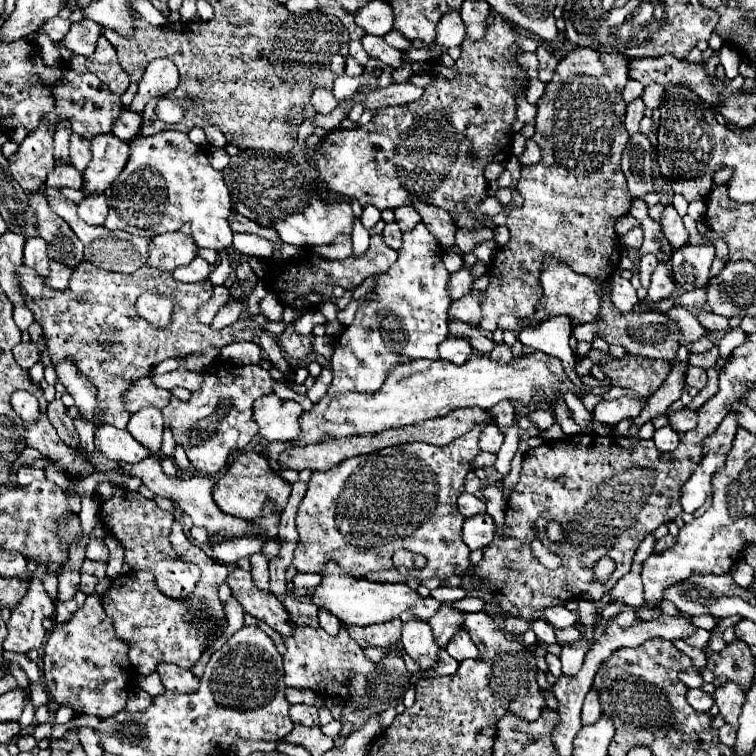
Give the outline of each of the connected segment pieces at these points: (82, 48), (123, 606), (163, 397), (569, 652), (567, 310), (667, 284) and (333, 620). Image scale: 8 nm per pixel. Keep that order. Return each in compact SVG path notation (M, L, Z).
M89 19L71 23L69 33L65 35L65 41L61 41L61 45L73 51L75 55L91 55L95 51L95 43L101 31L103 27L95 25L95 21L89 21Z
M179 521L173 523L169 541L173 543L173 549L183 561L197 563L201 569L201 581L197 583L193 599L175 601L165 597L163 593L159 593L159 589L153 583L153 575L147 571L129 571L113 579L109 591L101 595L105 613L115 621L117 635L129 643L129 659L141 675L153 673L161 661L175 663L183 669L191 669L199 661L209 641L219 639L227 627L223 603L217 597L217 587L229 575L227 565L213 561L205 555L205 551L191 545Z
M143 377L141 381L135 381L127 391L125 391L125 409L129 413L137 413L139 409L145 407L155 407L163 409L171 399L171 391L159 389L153 385L151 377Z
M583 629L583 637L579 641L571 643L571 647L563 647L563 653L559 657L563 665L563 675L575 675L581 669L585 653L593 645L589 637L593 637L593 629Z
M549 259L549 265L545 265L545 271L541 273L541 285L543 285L543 297L537 303L535 313L521 319L521 327L537 327L543 321L547 321L549 317L557 317L557 315L569 317L571 325L589 323L597 317L597 313L599 313L599 295L601 295L605 283L595 283L589 277L573 273L569 269L569 265Z
M659 263L655 273L653 273L653 277L651 277L651 285L647 289L647 297L641 301L641 305L653 307L659 301L671 297L673 289L675 289L675 285L673 285L673 281L669 277L669 265L667 263Z
M319 611L319 623L321 629L325 629L329 635L337 635L341 629L341 621L335 615L329 615L327 611Z

